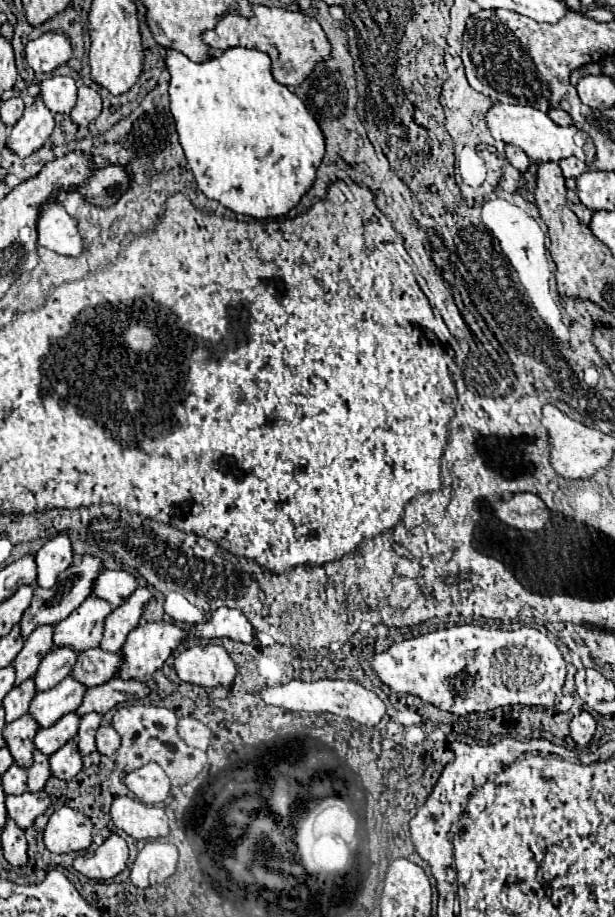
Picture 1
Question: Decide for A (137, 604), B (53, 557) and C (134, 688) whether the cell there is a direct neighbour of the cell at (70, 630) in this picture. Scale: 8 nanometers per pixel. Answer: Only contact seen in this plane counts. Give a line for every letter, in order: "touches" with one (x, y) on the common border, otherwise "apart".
A: touches (103, 625)
B: apart
C: apart

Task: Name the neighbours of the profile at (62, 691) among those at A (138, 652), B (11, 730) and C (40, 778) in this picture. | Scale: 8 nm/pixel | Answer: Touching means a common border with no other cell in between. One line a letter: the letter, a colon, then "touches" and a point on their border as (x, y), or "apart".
A: apart
B: touches (33, 719)
C: apart

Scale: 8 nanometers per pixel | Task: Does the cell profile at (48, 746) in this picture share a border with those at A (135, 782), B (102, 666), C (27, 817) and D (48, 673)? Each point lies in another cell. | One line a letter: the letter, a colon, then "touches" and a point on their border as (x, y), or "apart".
A: apart
B: apart
C: apart
D: apart

